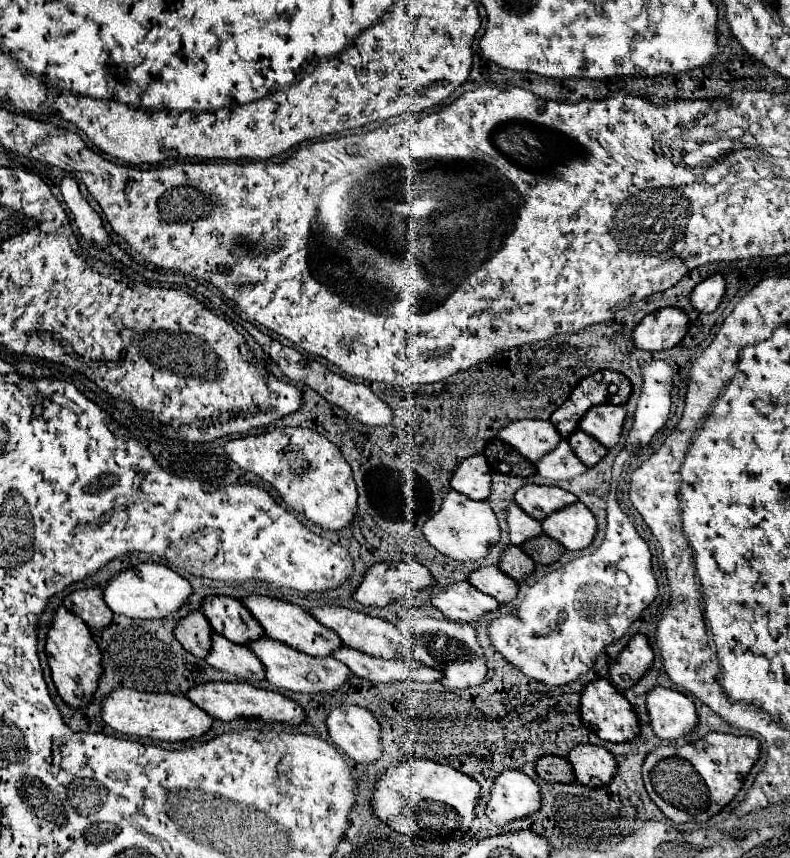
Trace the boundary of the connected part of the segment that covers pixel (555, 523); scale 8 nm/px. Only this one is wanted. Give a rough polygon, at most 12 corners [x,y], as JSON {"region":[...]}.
{"region":[[581,501],[551,513],[545,535],[569,551],[589,547],[597,521]]}

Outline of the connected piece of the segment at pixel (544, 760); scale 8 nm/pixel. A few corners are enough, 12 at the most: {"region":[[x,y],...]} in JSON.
{"region":[[563,757],[537,761],[539,777],[553,783],[575,783],[573,767]]}

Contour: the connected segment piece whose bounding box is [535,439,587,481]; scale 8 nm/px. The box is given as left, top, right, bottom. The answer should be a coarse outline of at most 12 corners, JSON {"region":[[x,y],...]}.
{"region":[[563,439],[537,465],[547,479],[573,479],[587,471]]}

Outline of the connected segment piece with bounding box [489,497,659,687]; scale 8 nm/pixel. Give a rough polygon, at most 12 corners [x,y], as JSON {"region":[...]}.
{"region":[[607,501],[589,557],[489,623],[531,679],[577,681],[659,589],[649,545]]}

